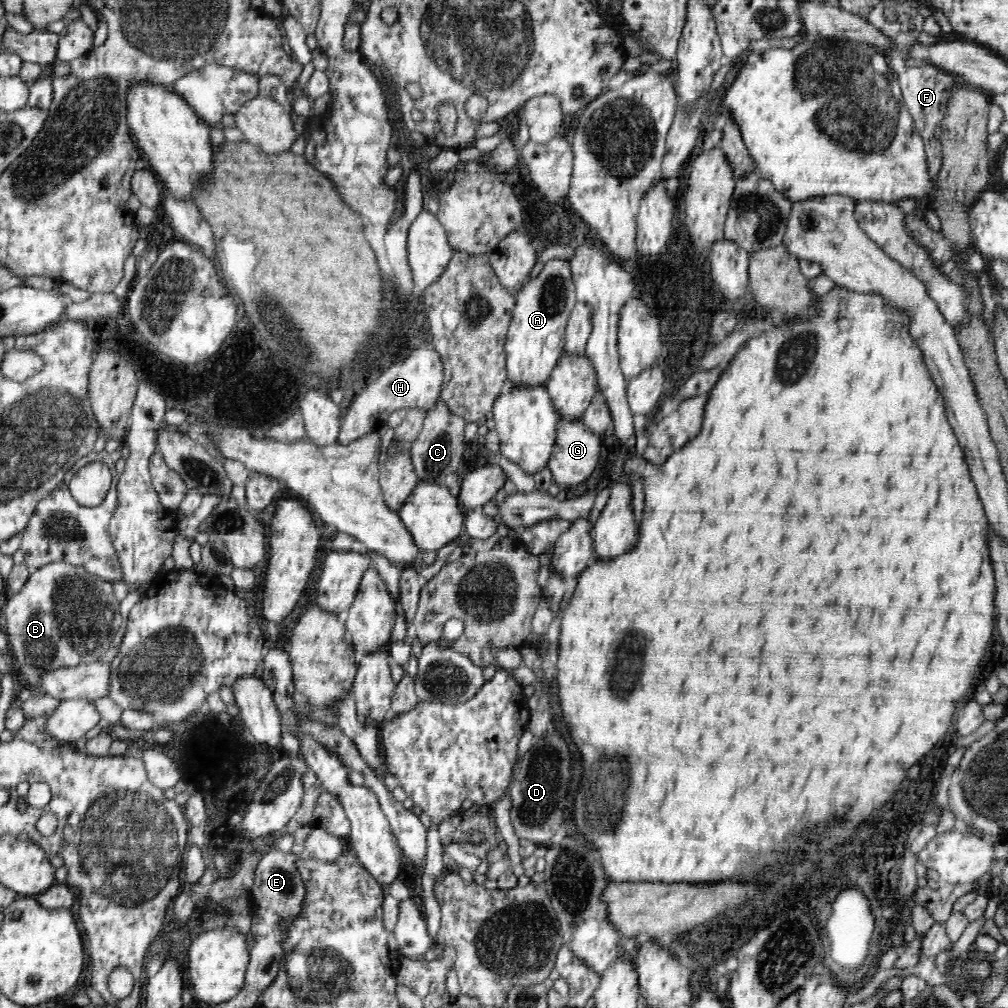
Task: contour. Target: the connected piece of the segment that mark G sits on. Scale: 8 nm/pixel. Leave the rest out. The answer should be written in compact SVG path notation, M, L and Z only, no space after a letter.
M559 418L557 440L549 458L548 468L562 488L578 486L594 472L598 464L601 438L582 420L567 422Z

